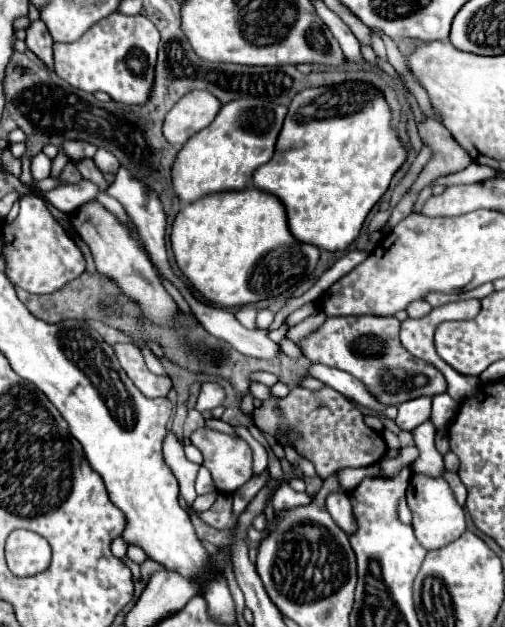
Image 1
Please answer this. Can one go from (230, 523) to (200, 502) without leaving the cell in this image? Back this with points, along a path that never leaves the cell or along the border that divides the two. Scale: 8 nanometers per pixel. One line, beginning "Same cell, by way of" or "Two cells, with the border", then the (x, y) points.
Two cells, with the border (196, 512), (203, 512), (207, 511), (207, 509), (210, 509), (213, 506), (213, 503), (215, 503), (215, 501), (217, 500), (218, 493)

